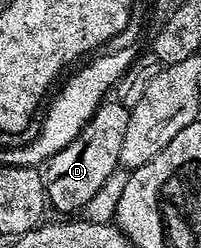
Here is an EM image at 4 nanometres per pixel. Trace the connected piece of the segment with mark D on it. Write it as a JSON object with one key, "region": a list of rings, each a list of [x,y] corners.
{"region":[[[106,100],[94,112],[86,128],[82,128],[82,132],[78,132],[78,136],[74,136],[74,140],[70,140],[70,144],[62,148],[62,152],[48,159],[43,171],[44,192],[51,209],[53,206],[54,209],[61,210],[64,213],[61,215],[64,216],[75,215],[72,214],[75,210],[76,213],[83,211],[94,192],[98,192],[98,188],[102,188],[102,184],[106,184],[106,180],[118,169],[128,111],[123,103]]]}

